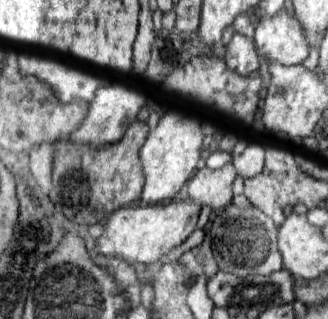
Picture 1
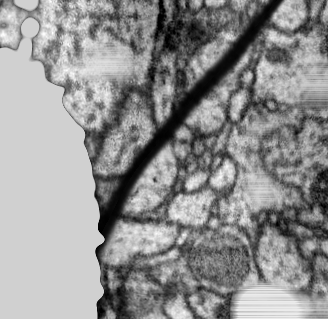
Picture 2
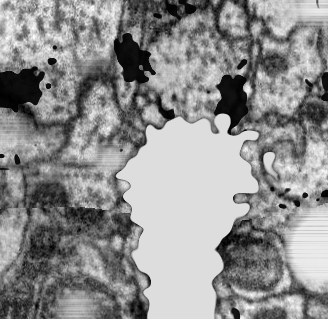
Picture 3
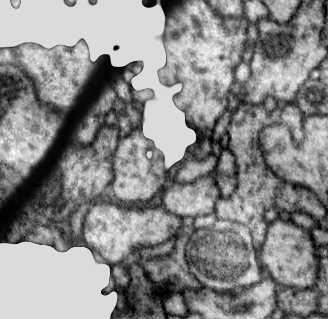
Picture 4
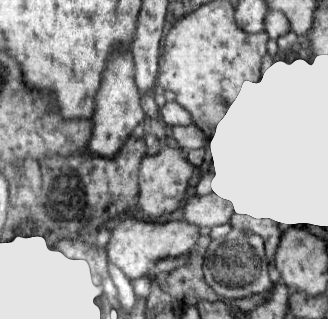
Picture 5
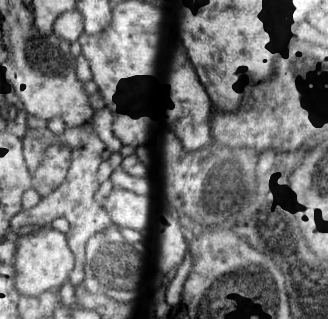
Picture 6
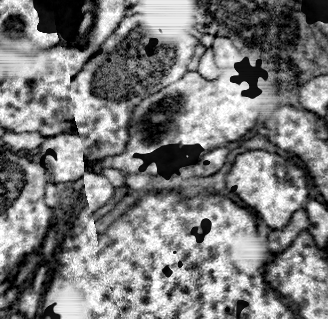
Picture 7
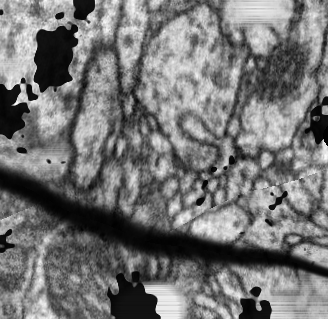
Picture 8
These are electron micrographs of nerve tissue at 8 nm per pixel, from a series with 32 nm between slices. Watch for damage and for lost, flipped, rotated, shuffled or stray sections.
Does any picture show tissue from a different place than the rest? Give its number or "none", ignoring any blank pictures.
7

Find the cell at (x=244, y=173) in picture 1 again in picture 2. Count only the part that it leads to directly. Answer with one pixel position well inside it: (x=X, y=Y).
(x=225, y=175)

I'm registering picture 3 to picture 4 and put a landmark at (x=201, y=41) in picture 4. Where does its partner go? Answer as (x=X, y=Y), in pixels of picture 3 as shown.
(x=209, y=63)

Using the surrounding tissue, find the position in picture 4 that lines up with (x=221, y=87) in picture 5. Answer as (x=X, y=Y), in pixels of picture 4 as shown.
(x=195, y=68)

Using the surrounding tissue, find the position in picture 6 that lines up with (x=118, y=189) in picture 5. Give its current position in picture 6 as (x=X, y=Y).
(x=175, y=184)

